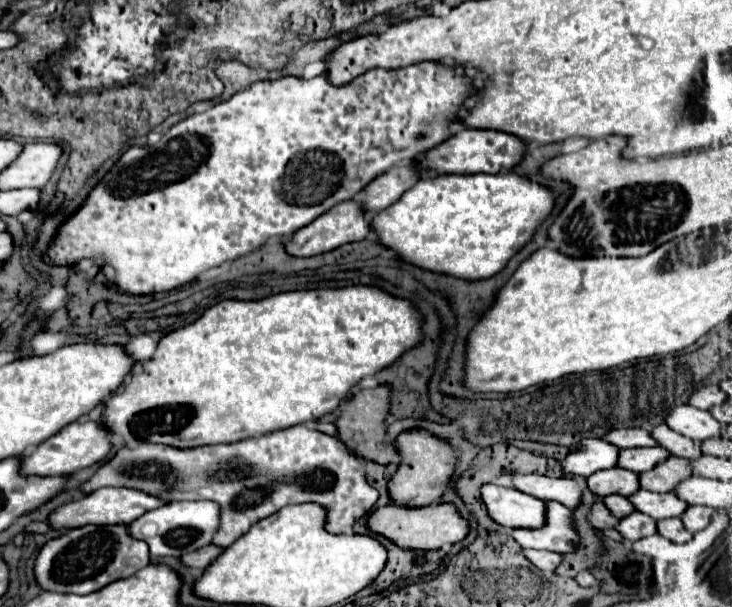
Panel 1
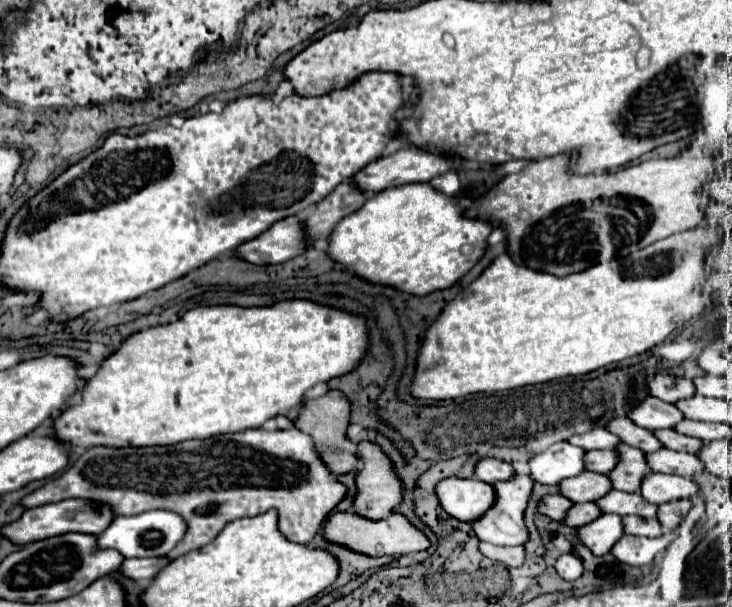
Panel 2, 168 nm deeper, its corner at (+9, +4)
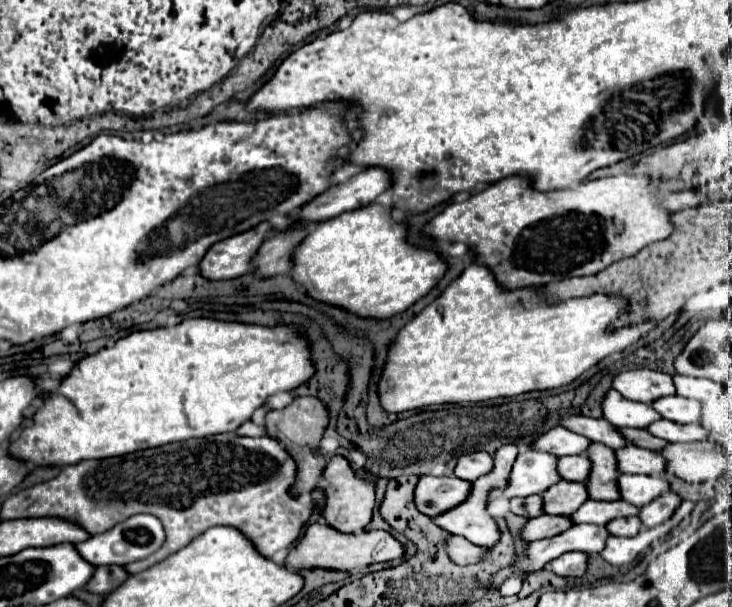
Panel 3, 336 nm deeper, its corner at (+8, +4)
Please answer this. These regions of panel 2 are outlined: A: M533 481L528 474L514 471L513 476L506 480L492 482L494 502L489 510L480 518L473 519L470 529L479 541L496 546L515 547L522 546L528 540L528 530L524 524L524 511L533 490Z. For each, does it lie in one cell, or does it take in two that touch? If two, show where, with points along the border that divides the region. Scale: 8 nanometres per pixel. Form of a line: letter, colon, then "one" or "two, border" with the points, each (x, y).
A: one

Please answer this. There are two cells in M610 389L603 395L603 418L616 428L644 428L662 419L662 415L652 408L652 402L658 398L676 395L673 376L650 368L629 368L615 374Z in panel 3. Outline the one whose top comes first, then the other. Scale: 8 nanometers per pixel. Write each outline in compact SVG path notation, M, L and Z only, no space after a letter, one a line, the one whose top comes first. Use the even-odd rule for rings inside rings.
M629 368L615 374L612 387L631 401L652 405L658 398L676 395L673 376L650 368Z
M617 390L603 395L603 418L616 428L644 428L662 419L662 415L645 402L631 401Z

